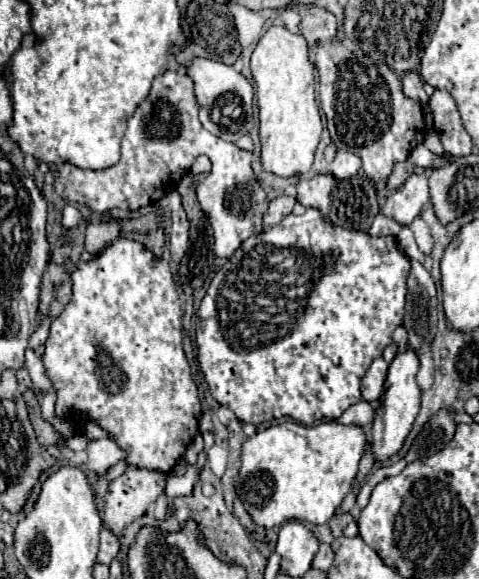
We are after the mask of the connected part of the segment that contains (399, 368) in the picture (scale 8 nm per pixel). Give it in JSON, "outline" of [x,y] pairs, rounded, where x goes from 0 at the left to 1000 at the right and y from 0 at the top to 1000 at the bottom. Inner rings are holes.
{"outline":[[[858,604],[829,611],[812,632],[804,677],[795,684],[795,701],[783,712],[783,725],[775,736],[775,760],[770,760],[775,781],[779,781],[787,798],[791,794],[816,794],[837,777],[837,770],[841,770],[841,763],[846,763],[846,756],[850,756],[850,750],[866,729],[866,718],[875,712],[875,701],[879,701],[879,674],[866,660],[871,639],[875,639],[875,618]]]}

